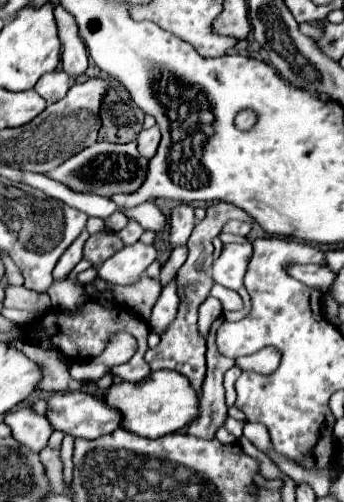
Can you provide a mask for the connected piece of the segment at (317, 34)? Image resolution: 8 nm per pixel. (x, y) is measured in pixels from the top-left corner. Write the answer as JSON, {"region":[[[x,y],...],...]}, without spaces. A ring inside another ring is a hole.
{"region":[[[301,23],[301,25],[299,25],[299,29],[301,29],[301,33],[303,33],[303,35],[307,35],[307,37],[309,37],[309,39],[313,39],[313,41],[319,41],[319,39],[323,37],[323,27],[321,27],[321,25]]]}

